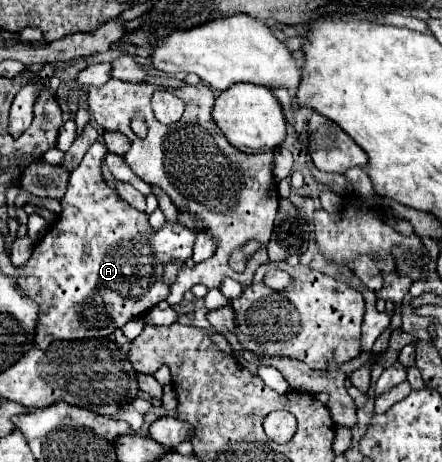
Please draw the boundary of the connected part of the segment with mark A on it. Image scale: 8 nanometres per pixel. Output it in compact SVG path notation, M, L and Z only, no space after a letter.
M95 142L85 154L83 162L71 172L65 198L61 199L61 216L51 230L35 244L31 258L17 268L17 286L39 304L35 344L47 348L55 340L83 340L105 338L129 320L147 314L153 306L169 296L169 286L163 282L163 268L167 262L187 262L193 256L197 234L179 222L165 222L161 230L153 230L145 212L135 210L119 194L109 188L101 176L101 160L107 148Z

